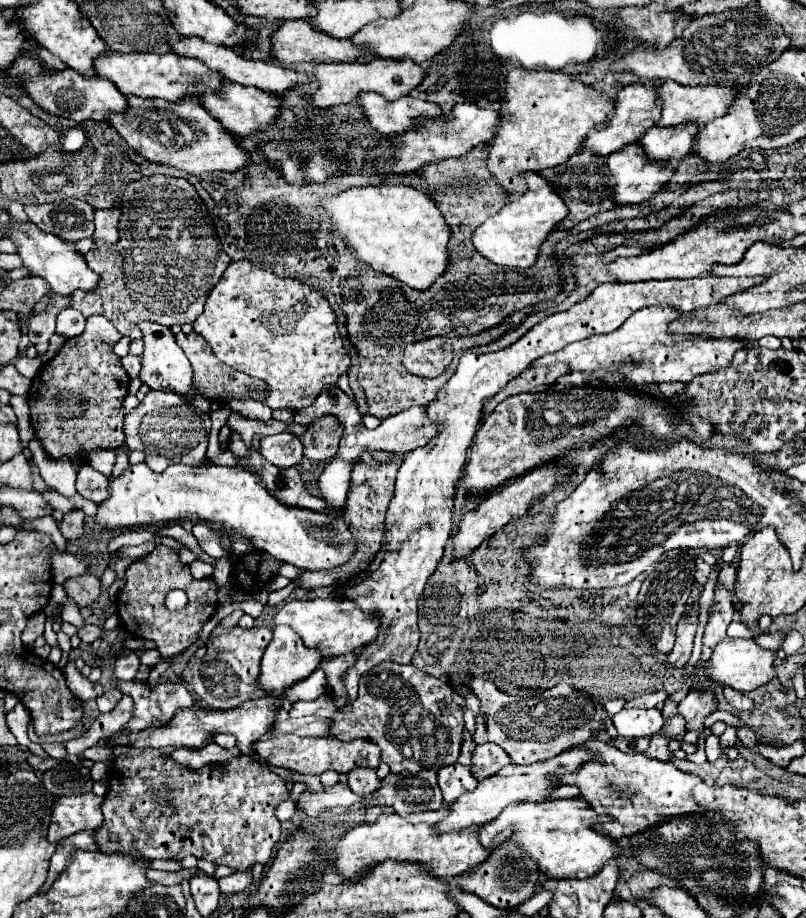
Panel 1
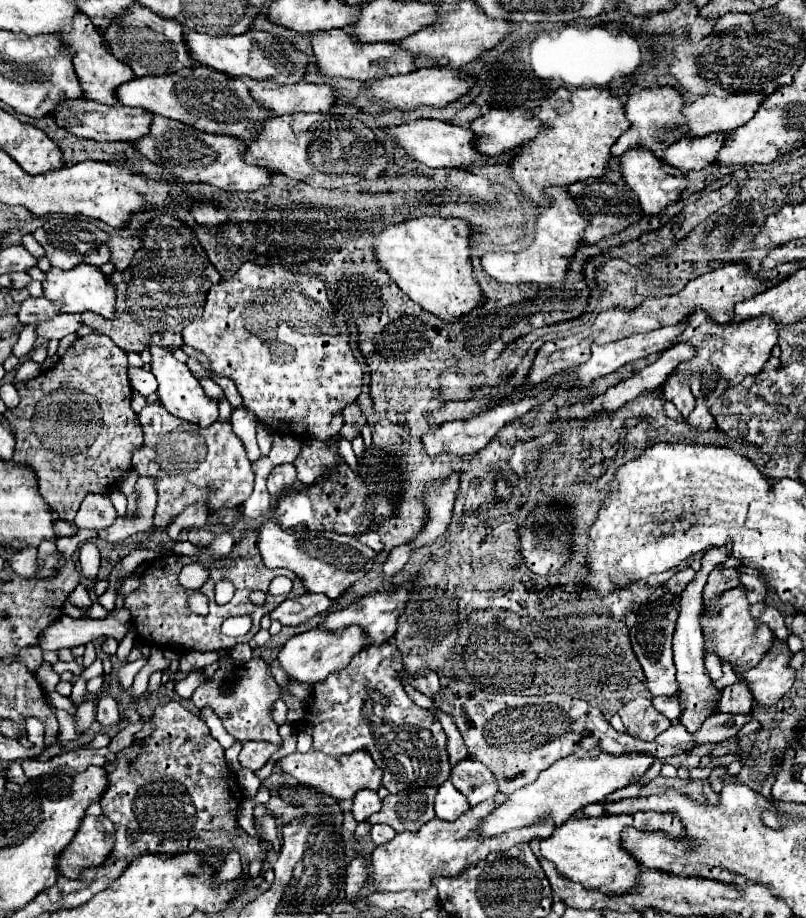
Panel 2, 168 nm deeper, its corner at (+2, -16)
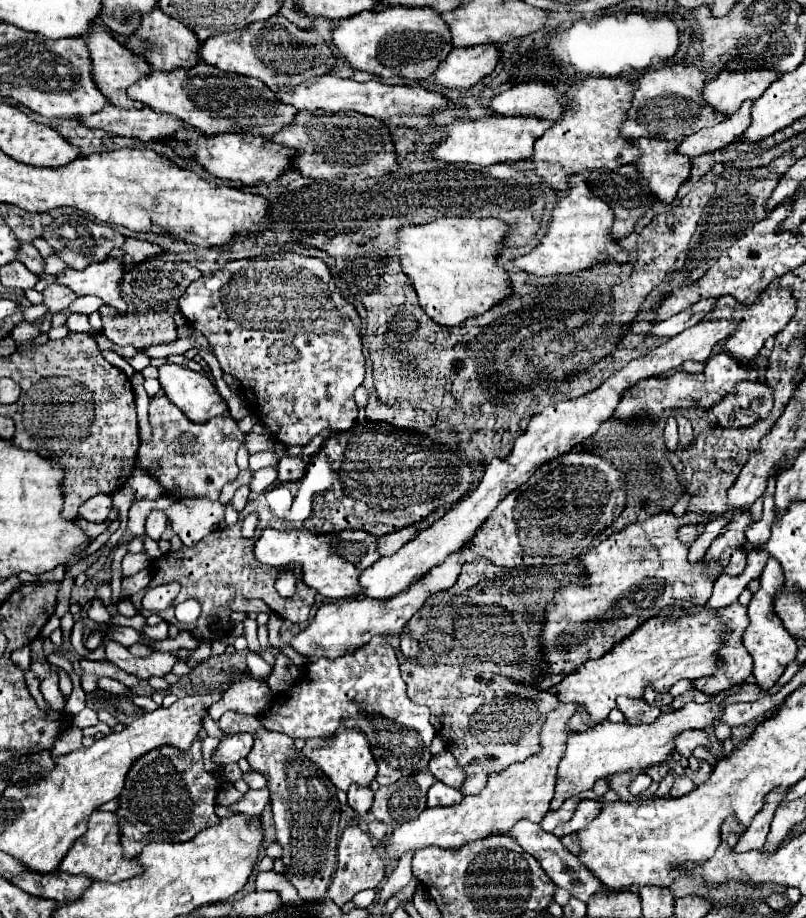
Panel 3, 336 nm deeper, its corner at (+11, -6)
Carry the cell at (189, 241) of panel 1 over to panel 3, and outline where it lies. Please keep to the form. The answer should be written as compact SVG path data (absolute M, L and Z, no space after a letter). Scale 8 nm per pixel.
M169 250L135 264L121 278L121 292L123 300L127 302L127 312L119 314L115 308L109 306L99 308L103 320L103 334L117 346L131 344L137 350L147 348L151 344L173 342L177 336L175 314L179 312L179 298L185 294L187 286L199 276L201 276L199 270L195 270Z

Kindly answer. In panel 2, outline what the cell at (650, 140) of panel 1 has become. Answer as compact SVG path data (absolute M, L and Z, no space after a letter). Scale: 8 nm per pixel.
M716 134L716 136L704 136L704 138L682 138L662 154L662 160L682 172L702 170L704 166L716 162L716 156L726 140L728 140L728 134Z

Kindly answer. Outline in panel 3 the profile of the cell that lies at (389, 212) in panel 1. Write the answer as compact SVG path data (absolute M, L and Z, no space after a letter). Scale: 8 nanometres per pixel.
M437 218L429 224L399 228L395 250L401 268L429 318L443 326L455 326L487 312L511 294L507 272L495 264L495 254L505 232L507 226L495 218Z

